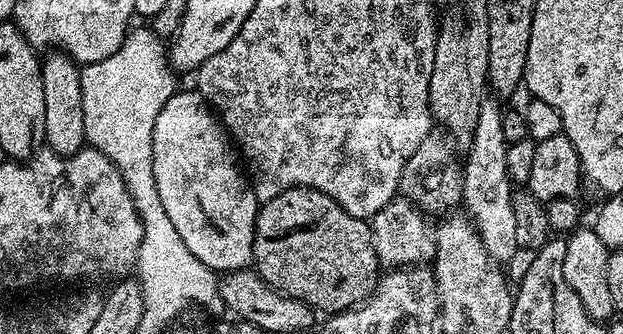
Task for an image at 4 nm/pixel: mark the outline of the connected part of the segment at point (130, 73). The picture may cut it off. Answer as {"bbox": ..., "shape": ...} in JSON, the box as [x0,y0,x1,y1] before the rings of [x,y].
{"bbox":[80,27,226,317],"shape":[[[133,27],[125,36],[122,46],[110,54],[110,58],[102,58],[102,62],[86,64],[80,68],[82,88],[82,110],[85,118],[85,141],[97,148],[122,174],[122,182],[126,182],[126,190],[130,190],[130,198],[140,215],[142,222],[142,246],[136,255],[135,271],[140,271],[138,283],[144,295],[144,311],[149,317],[172,316],[183,310],[187,304],[197,304],[205,308],[212,316],[225,315],[226,309],[220,293],[220,276],[210,266],[206,266],[182,242],[178,230],[174,230],[174,222],[162,207],[162,198],[158,198],[158,185],[154,183],[154,118],[158,118],[158,110],[166,106],[168,99],[178,91],[177,73],[174,71],[166,51],[166,44],[152,31],[151,27]]]}

